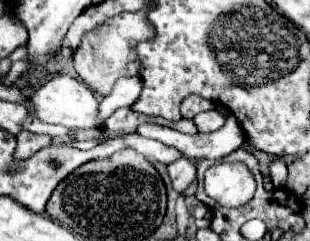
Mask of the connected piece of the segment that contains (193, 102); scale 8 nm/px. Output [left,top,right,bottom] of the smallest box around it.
[181,96,215,118]

